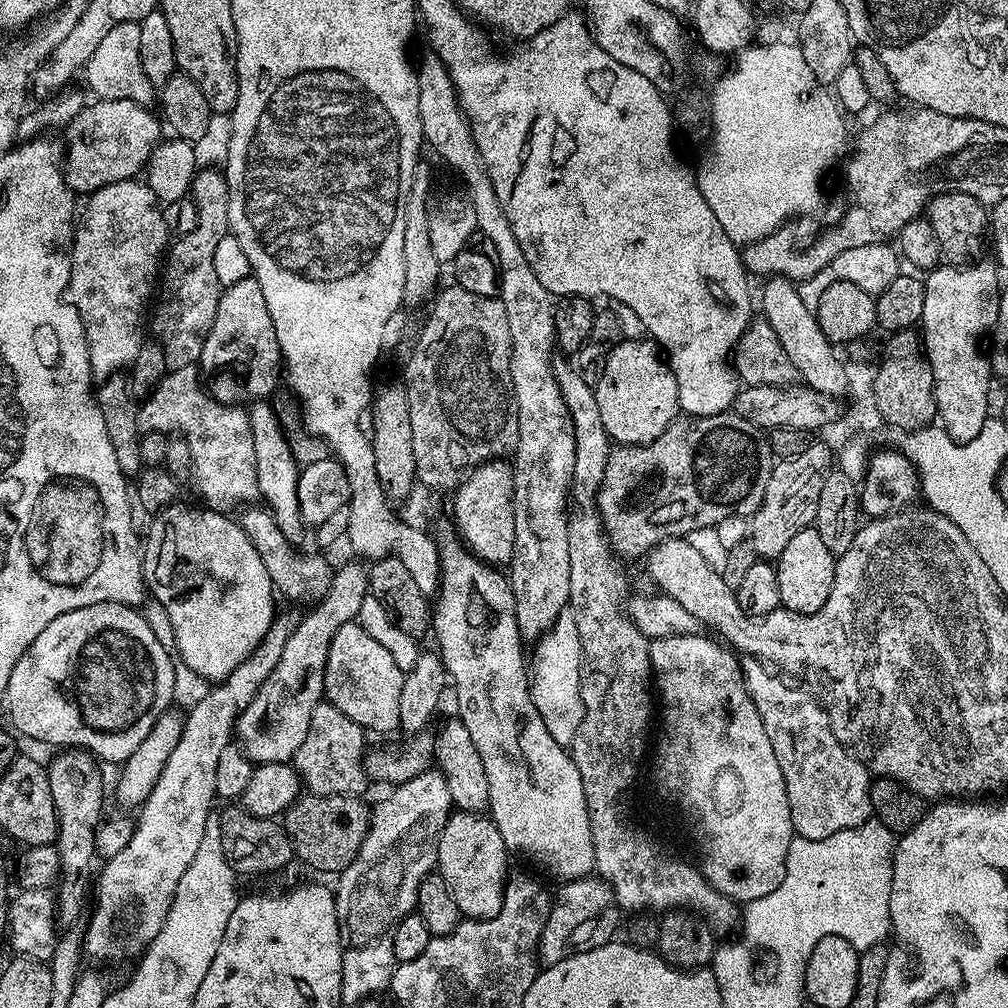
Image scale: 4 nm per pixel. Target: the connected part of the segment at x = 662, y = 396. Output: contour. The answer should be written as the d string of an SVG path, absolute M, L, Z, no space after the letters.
M648 338L621 339L614 350L610 350L594 391L602 426L609 441L617 445L654 442L681 415L678 382L661 349Z

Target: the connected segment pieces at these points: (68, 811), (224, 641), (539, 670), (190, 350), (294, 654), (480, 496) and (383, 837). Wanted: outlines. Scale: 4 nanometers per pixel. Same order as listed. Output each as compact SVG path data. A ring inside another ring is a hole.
M83 750L61 752L64 752L61 756L60 753L53 755L47 769L50 794L56 803L59 835L62 837L62 883L64 882L62 920L65 925L71 926L77 923L77 917L84 910L84 902L90 898L90 881L94 876L92 860L94 861L96 856L96 832L100 829L102 817L105 815L104 780L96 769L97 761L89 753Z
M177 502L151 517L152 525L148 528L148 540L146 536L142 544L144 582L151 599L155 603L162 605L166 610L167 617L170 618L170 624L174 632L174 652L175 655L180 655L178 656L179 663L185 664L190 670L197 672L206 681L219 682L227 678L259 646L266 632L270 630L272 621L276 619L278 605L276 605L277 597L274 595L270 574L267 573L265 563L262 562L258 550L251 544L250 538L244 533L241 525L235 519L232 521L230 518L231 515L215 510L205 510L203 507L200 508L187 508L183 502Z
M571 610L558 614L556 624L535 641L536 653L530 656L530 687L534 706L538 706L538 714L542 714L542 722L546 722L546 730L554 737L554 742L571 745L574 734L578 734L578 726L582 726L584 703L580 693L580 639L576 615Z
M205 167L197 171L192 179L190 189L190 200L196 203L196 225L167 249L166 259L162 264L162 275L158 280L158 299L155 301L156 313L150 316L150 332L162 346L164 357L169 369L181 368L196 364L200 359L200 351L204 345L204 336L210 334L210 326L214 322L214 314L218 310L221 287L218 276L214 274L214 249L218 247L218 242L229 235L228 207L230 206L230 190L228 189L228 179L224 177L223 171L215 167Z
M344 564L333 571L329 592L313 607L316 608L313 612L305 611L301 615L298 630L290 634L282 658L278 658L278 664L253 694L252 701L240 710L235 735L253 765L287 764L295 757L298 746L302 746L302 738L310 730L310 714L314 714L314 706L321 704L324 696L330 642L343 624L356 620L362 598L370 595L368 568L360 564Z
M504 458L480 464L472 469L464 483L455 489L455 496L456 501L452 504L452 512L456 515L455 531L468 551L486 564L511 565L514 554L513 465Z
M429 769L421 772L415 778L406 781L406 783L397 785L391 792L390 796L386 797L377 808L373 807L370 812L368 822L368 833L362 842L362 846L358 850L356 857L350 862L350 866L346 866L344 871L339 873L337 884L334 884L334 895L336 898L336 917L338 918L338 926L340 927L340 944L344 948L342 950L342 986L340 987L340 1002L341 1005L358 1006L362 1001L369 998L379 997L380 991L387 989L392 982L392 972L397 966L394 958L394 930L398 926L398 922L402 922L402 918L413 915L416 907L416 899L418 898L418 886L426 876L433 875L436 868L436 855L438 854L438 842L442 830L446 826L448 817L454 811L454 805L449 794L449 787L446 783L446 778L443 773L437 769Z

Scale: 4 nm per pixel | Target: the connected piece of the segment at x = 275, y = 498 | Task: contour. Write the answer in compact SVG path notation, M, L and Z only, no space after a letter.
M266 400L253 401L247 413L251 424L251 434L254 435L255 472L258 478L259 497L266 500L265 505L286 540L293 546L300 546L308 533L301 518L297 496L300 467L293 457L271 403Z

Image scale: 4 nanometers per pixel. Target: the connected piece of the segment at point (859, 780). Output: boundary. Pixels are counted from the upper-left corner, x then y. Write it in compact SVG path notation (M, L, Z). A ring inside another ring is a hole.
M744 658L740 660L740 668L744 671L744 685L754 702L754 710L758 710L762 726L766 726L770 746L774 746L774 758L778 758L778 766L782 766L782 778L786 778L786 798L790 798L793 833L802 838L817 840L830 838L830 834L838 834L838 830L850 830L866 822L872 816L868 789L870 773L861 760L857 760L847 748L841 746L838 738L834 738L834 730L819 700L803 687L777 674L767 663Z

